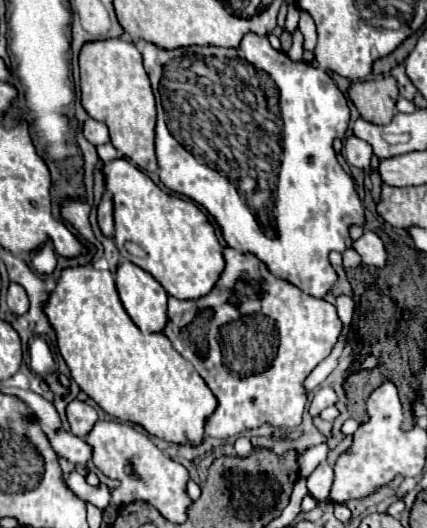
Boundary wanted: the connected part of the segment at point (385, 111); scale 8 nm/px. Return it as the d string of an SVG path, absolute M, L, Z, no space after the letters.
M389 75L379 81L351 83L349 97L365 121L375 125L387 125L395 115L399 89L397 89L397 81Z

